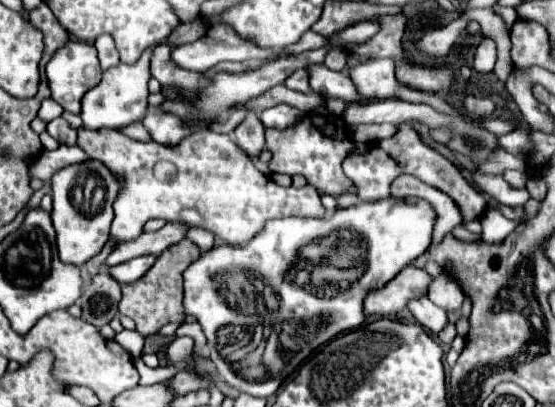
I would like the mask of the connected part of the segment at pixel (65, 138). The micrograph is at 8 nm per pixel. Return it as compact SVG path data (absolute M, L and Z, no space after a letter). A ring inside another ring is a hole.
M55 118L53 122L49 122L49 124L47 124L47 132L49 132L59 144L67 144L67 146L75 146L75 144L77 144L77 130L71 128L65 118Z

